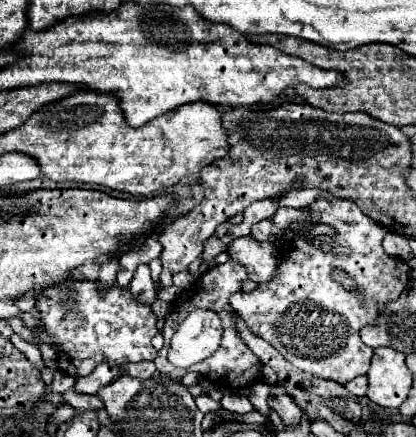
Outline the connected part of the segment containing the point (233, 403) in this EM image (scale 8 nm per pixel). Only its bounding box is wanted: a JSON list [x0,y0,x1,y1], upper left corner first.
[220,389,254,414]

